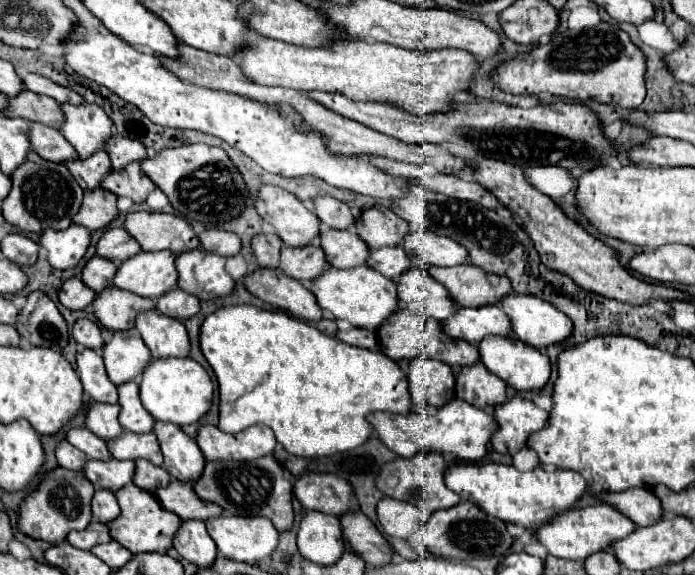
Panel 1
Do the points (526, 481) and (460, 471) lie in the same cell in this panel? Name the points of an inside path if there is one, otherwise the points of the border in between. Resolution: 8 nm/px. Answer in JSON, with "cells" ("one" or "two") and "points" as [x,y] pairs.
{"cells":"one","points":[[526,482],[521,491]]}

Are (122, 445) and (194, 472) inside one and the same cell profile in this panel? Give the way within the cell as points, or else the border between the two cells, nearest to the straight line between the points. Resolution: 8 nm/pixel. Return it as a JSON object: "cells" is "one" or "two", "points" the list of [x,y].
{"cells":"two","points":[[153,431],[155,433],[155,436],[158,438],[159,446],[161,447],[161,452],[164,456],[164,464],[162,465],[162,467]]}

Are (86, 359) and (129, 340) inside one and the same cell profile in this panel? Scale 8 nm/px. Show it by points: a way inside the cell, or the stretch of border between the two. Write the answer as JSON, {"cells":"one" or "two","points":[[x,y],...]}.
{"cells":"two","points":[[100,351],[103,357],[103,362],[105,365],[107,376],[113,381],[113,384],[117,385]]}

